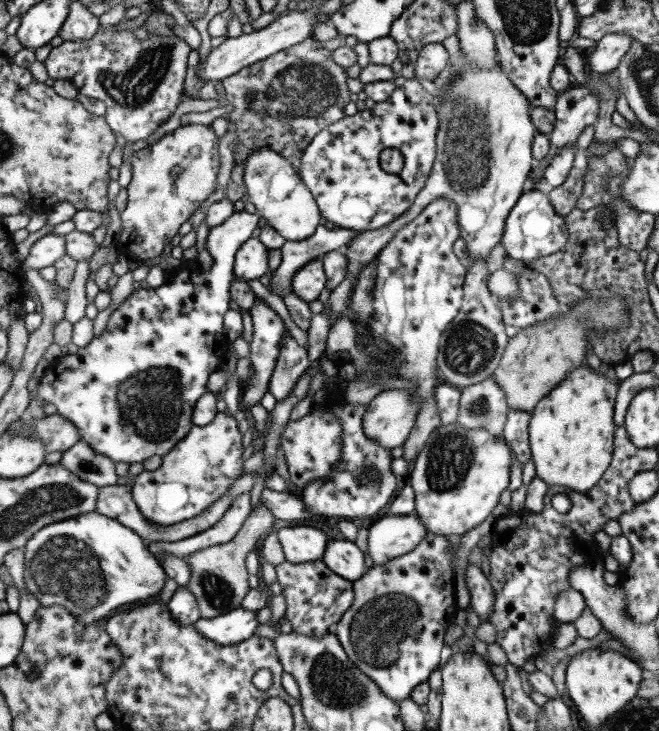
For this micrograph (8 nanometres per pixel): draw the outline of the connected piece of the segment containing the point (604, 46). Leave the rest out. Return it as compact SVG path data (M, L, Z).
M612 33L602 37L589 54L585 65L586 72L593 72L595 75L606 75L612 72L625 51L629 49L630 42L633 42L633 39L622 33Z

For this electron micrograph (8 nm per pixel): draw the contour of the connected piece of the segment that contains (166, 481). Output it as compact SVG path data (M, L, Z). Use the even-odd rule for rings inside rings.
M218 412L206 426L192 425L181 441L161 457L158 468L149 472L143 470L135 476L131 485L131 498L138 514L141 514L147 523L165 529L201 515L211 503L227 491L227 487L231 486L235 479L243 475L240 457L244 448L241 446L241 439L246 435L239 433L236 418L226 412Z

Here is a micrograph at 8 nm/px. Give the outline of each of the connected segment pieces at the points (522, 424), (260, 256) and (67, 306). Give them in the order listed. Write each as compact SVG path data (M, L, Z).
M509 409L503 428L502 440L509 446L510 452L516 457L516 460L521 463L521 468L524 463L530 459L530 447L527 432L529 418L530 414L527 412Z
M249 237L235 252L232 274L241 281L258 279L267 272L267 254L258 237Z
M85 259L77 261L75 272L71 282L65 289L66 300L63 303L63 316L71 324L77 322L84 316L83 310L86 306L84 286L89 274L89 263Z

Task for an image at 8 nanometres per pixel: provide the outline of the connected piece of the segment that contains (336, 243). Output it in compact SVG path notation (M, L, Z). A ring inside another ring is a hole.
M318 225L311 237L302 241L285 241L278 249L281 260L279 266L271 273L267 289L271 294L282 296L291 288L291 277L309 261L320 258L331 250L345 252L349 241L355 237L355 230L341 227L327 229Z

